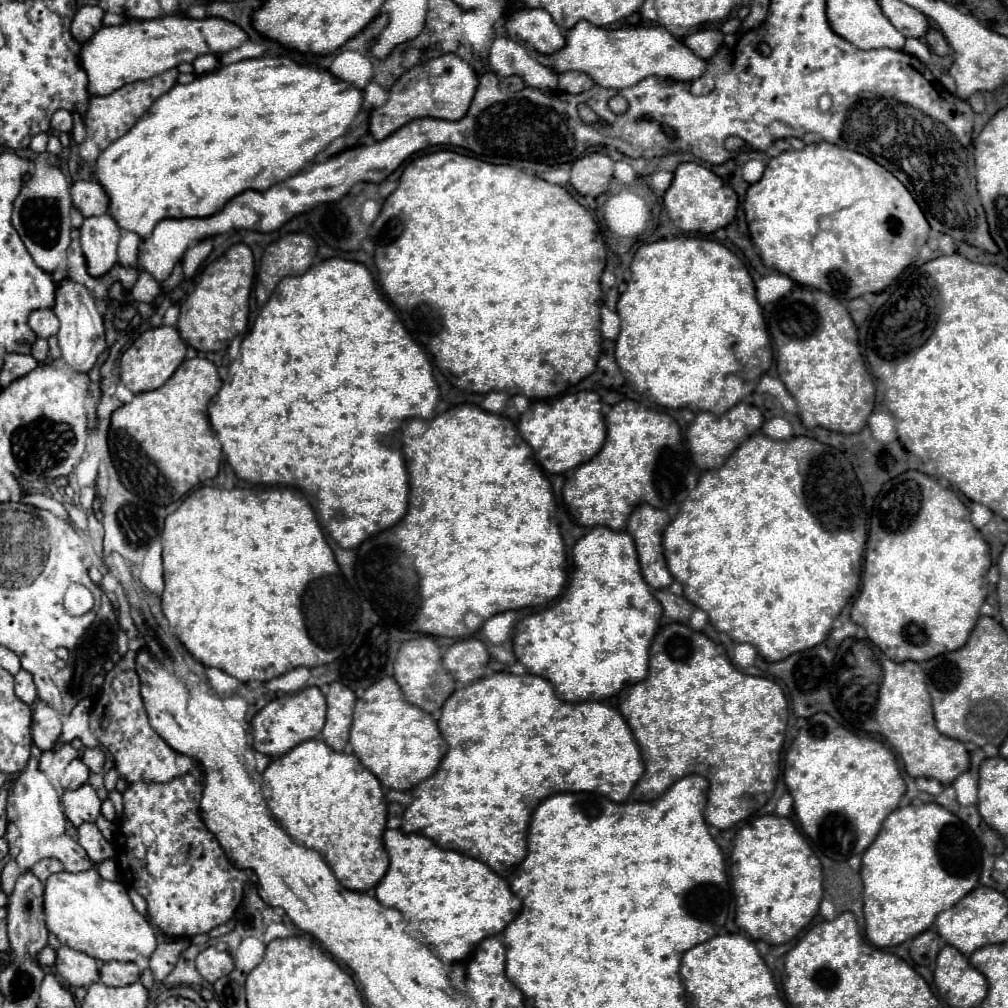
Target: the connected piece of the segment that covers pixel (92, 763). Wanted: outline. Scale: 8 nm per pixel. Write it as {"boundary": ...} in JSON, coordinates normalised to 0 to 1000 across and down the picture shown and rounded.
{"boundary":[[[85,742],[81,748],[81,756],[89,762],[89,766],[101,766],[103,746],[99,742]]]}

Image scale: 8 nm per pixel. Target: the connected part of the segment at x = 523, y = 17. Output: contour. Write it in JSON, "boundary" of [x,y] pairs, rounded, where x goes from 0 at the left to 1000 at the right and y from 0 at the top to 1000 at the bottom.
{"boundary":[[[518,8],[502,20],[504,38],[526,52],[548,54],[560,46],[560,32],[538,8]]]}

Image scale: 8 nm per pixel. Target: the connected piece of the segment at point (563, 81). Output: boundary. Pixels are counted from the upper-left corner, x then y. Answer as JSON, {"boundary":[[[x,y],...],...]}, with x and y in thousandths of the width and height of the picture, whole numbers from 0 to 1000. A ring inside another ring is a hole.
{"boundary":[[[558,71],[554,75],[554,87],[565,93],[575,93],[579,89],[585,89],[589,85],[589,79],[579,71]]]}

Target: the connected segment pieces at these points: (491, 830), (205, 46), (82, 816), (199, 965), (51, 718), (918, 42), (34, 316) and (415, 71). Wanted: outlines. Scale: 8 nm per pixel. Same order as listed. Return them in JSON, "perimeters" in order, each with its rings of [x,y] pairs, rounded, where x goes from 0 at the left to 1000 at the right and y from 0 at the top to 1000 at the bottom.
{"perimeters":[[[[492,667],[484,673],[476,673],[464,681],[460,681],[458,685],[452,685],[444,694],[442,698],[438,700],[438,712],[435,714],[435,720],[437,720],[437,726],[438,730],[442,728],[442,736],[444,736],[444,746],[442,746],[442,760],[440,760],[440,754],[437,756],[437,762],[435,766],[417,776],[411,784],[409,784],[409,798],[403,802],[401,810],[399,810],[399,825],[403,827],[417,827],[417,829],[423,829],[423,831],[429,831],[429,833],[435,833],[431,835],[433,839],[437,841],[442,841],[442,843],[452,843],[452,845],[458,845],[466,851],[472,851],[472,853],[478,853],[480,857],[484,857],[486,861],[490,861],[492,865],[500,867],[504,861],[516,857],[516,853],[520,853],[522,849],[522,827],[524,827],[524,813],[528,810],[528,806],[532,804],[532,800],[552,788],[552,786],[593,786],[597,790],[603,790],[605,794],[609,796],[619,796],[629,778],[633,776],[633,772],[637,770],[639,766],[639,756],[637,756],[637,748],[635,748],[635,742],[621,718],[621,714],[614,705],[609,702],[603,702],[603,699],[599,696],[571,696],[571,698],[565,698],[565,696],[558,696],[548,679],[544,679],[544,675],[540,675],[538,671],[530,671],[530,669],[518,669],[518,671],[512,671],[512,669],[506,669],[506,667]]],[[[163,16],[147,22],[129,20],[121,26],[101,26],[89,42],[79,50],[79,65],[87,73],[87,93],[107,95],[123,83],[147,79],[175,67],[181,62],[190,62],[198,54],[222,54],[236,48],[246,36],[230,22],[220,18],[187,20],[183,16]]],[[[83,778],[77,784],[67,784],[62,790],[62,802],[65,812],[77,821],[83,815],[95,815],[99,810],[99,792],[89,778]]],[[[212,938],[200,942],[194,950],[194,962],[208,976],[214,974],[216,970],[226,968],[232,960],[234,958],[232,958],[232,950],[228,948],[228,944],[216,944]]],[[[38,694],[34,698],[34,710],[32,710],[32,734],[34,738],[46,746],[52,744],[56,734],[62,728],[62,708],[52,702],[50,698],[44,698]]],[[[901,38],[899,46],[897,46],[897,52],[913,58],[915,62],[923,60],[923,48],[921,48],[921,44],[915,38]]],[[[40,306],[40,308],[34,308],[28,313],[28,323],[34,327],[36,333],[48,335],[48,333],[58,329],[58,315],[56,315],[56,312],[52,308]]],[[[438,54],[421,63],[415,63],[391,81],[391,85],[387,87],[385,101],[369,111],[367,133],[373,139],[381,139],[397,125],[423,115],[438,119],[456,119],[464,111],[472,87],[474,87],[474,75],[470,67],[452,54]]]]}

